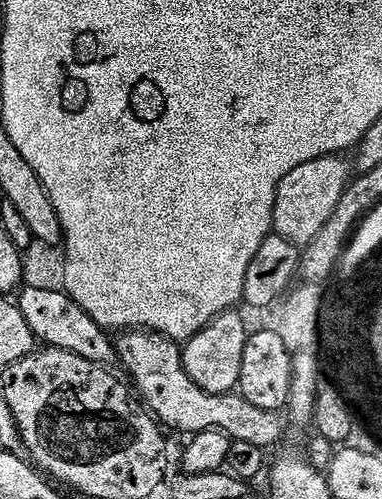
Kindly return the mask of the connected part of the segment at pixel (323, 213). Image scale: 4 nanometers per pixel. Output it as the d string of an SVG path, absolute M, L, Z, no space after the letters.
M330 155L311 159L311 163L295 167L295 171L282 179L273 203L274 234L298 247L308 246L313 241L341 202L342 195L350 188L349 165L343 158L341 155Z

